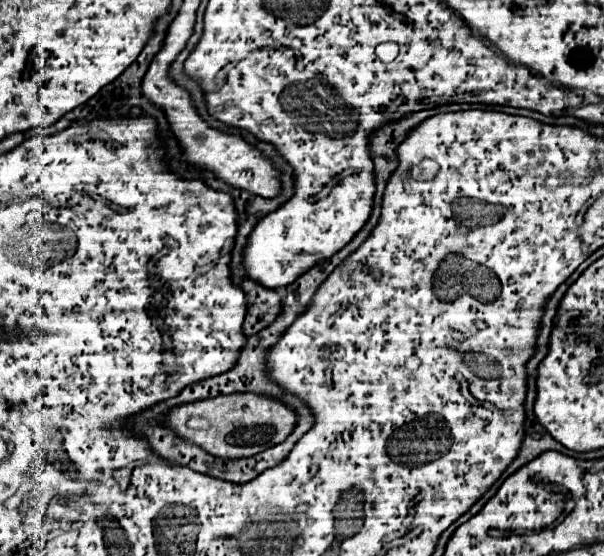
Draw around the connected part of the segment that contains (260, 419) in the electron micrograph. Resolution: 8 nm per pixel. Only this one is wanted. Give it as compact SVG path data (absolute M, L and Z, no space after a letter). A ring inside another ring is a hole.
M237 392L227 396L217 396L211 400L199 400L191 404L183 404L167 416L167 426L181 434L181 438L201 446L213 456L219 458L251 458L269 446L281 444L295 428L297 414L293 408L283 402L257 394L257 392ZM201 416L211 422L209 430L195 430L189 426L189 420Z

